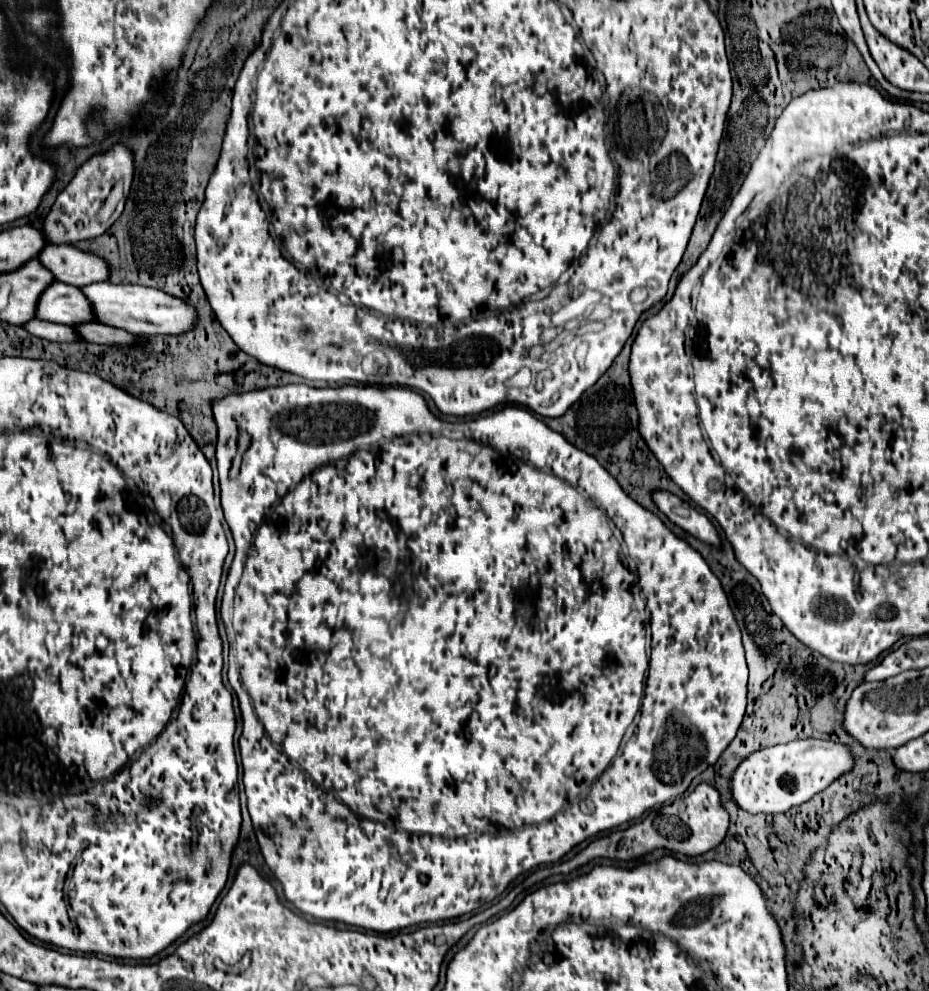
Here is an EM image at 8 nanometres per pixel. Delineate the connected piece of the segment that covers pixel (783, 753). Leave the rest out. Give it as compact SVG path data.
M804 739L768 749L758 749L748 755L730 777L730 797L746 813L786 813L788 809L806 803L816 793L826 789L842 773L854 765L850 751L834 741Z

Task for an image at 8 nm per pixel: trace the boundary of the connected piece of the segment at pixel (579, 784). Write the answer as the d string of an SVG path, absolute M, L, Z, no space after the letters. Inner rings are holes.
M306 385L266 387L266 389L248 391L248 393L230 393L222 399L212 399L212 413L214 413L216 427L218 427L216 463L218 463L218 473L220 473L222 509L224 509L226 523L232 531L232 537L236 541L236 555L234 555L234 561L232 561L232 567L228 573L228 581L224 587L220 615L226 625L226 631L228 631L232 627L232 601L234 601L234 631L236 631L236 651L238 651L240 673L228 673L228 677L230 677L232 689L236 691L236 695L240 699L240 709L242 709L242 727L244 727L242 735L240 735L240 757L242 757L242 767L244 767L242 781L244 781L244 789L246 789L246 797L248 797L248 811L252 817L260 853L264 855L264 861L268 863L268 867L272 869L276 879L282 883L284 897L302 913L306 913L314 919L320 919L320 921L338 921L338 923L354 925L354 927L360 927L364 931L374 931L374 933L390 933L390 931L420 925L420 923L438 923L438 921L456 919L466 913L472 913L472 911L484 907L486 903L494 901L496 897L500 897L518 875L522 875L530 869L542 867L542 865L556 863L568 851L572 851L572 847L580 845L582 841L596 837L598 833L610 831L618 825L630 823L630 821L642 817L644 811L652 809L658 803L666 803L670 799L680 797L690 787L692 779L698 777L702 771L706 771L710 765L714 765L718 761L718 757L722 755L722 751L736 737L736 731L738 731L746 712L748 667L746 667L745 651L742 649L742 641L740 641L740 629L736 625L734 613L728 605L726 593L724 593L718 577L710 571L710 567L706 565L706 561L700 557L698 551L694 551L686 541L678 539L654 513L646 511L636 501L632 501L620 489L618 481L606 469L602 469L602 465L594 457L590 457L588 453L570 445L560 433L548 429L530 411L516 407L516 405L506 405L500 411L494 411L490 415L484 415L484 417L460 423L460 425L446 423L448 431L456 431L456 429L462 431L460 441L452 441L452 439L438 435L440 431L444 431L444 421L440 421L438 417L434 417L428 411L422 395L418 395L410 389L404 389L404 387L378 387L378 385L343 385L336 389L312 388L306 387ZM238 427L250 435L250 447L244 453L240 463L234 461L236 453L238 453ZM520 449L528 449L528 459L522 459ZM532 465L550 465L550 473L544 469L532 467ZM606 517L612 519L614 525L620 529L622 539L628 547L630 563L626 561L626 555L622 553L622 545L614 537L614 531L610 529ZM648 625L652 631L650 661L646 659L646 651L644 651ZM694 635L704 635L704 645L694 645ZM266 689L268 689L268 705L264 705L264 717L260 717L260 713L256 713L256 705L252 705L252 691L258 693L256 697L262 697L262 693ZM640 709L642 709L642 715L640 715L638 727L636 727L634 735L630 737L630 741L626 741L624 751L616 757L622 737L624 737L628 725L634 721L636 711L640 711ZM670 721L676 721L676 735L672 733L676 749L664 747L664 741L670 735L670 727L668 727Z

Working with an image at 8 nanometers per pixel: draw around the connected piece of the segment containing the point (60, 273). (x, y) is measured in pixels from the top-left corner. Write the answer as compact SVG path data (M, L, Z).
M46 245L38 253L38 261L54 275L56 281L68 285L84 287L108 279L108 267L100 257L78 251L72 245Z

